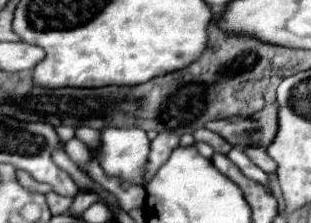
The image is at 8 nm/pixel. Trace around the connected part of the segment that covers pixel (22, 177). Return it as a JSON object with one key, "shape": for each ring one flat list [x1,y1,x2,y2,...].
{"shape":[[19,170,17,172,17,182,23,186,23,188,31,188,31,190,35,190,35,192,41,192,41,194,47,194,49,190,51,190,51,186,49,184,41,184,41,182,37,182,31,174,27,174,27,172,23,172,23,170]]}

